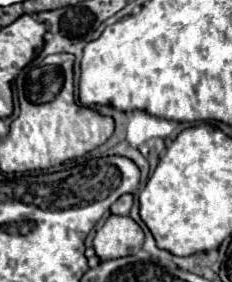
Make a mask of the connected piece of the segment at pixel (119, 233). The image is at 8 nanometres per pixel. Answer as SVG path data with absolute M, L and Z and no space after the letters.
M109 216L107 222L97 230L93 248L99 260L113 260L137 254L143 246L143 230L129 216Z

